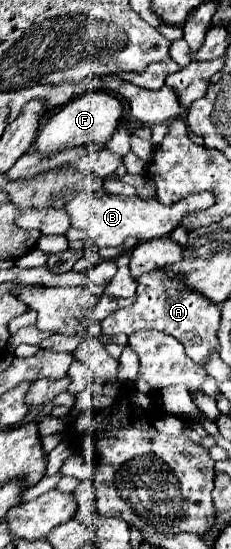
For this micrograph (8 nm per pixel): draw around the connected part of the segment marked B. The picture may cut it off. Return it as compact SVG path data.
M209 191L187 195L173 205L163 205L157 199L145 201L141 197L119 197L119 195L79 195L67 203L67 213L71 217L73 227L81 227L87 231L88 240L98 248L119 247L127 237L139 237L143 241L157 239L169 235L187 215L195 211L203 211L215 203L215 195Z

